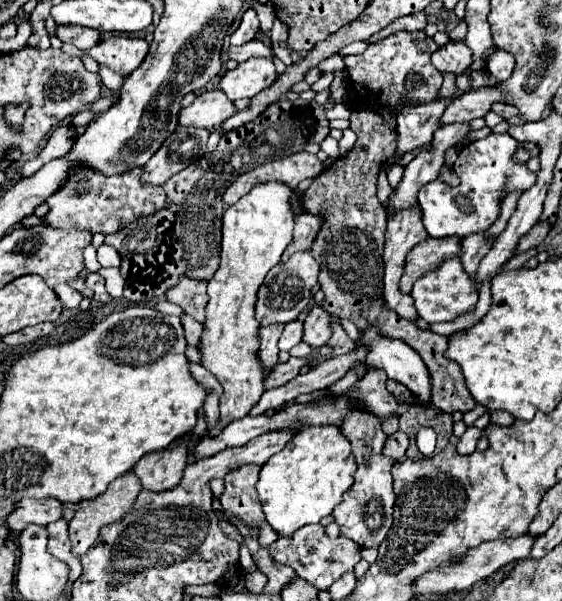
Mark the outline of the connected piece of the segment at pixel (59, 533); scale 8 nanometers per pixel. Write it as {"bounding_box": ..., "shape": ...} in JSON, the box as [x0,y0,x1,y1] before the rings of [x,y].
{"bounding_box":[45,518,82,582],"shape":[[[61,518],[61,520],[55,520],[53,524],[47,524],[45,526],[47,532],[49,532],[49,552],[63,560],[69,568],[71,568],[71,574],[69,574],[69,580],[75,582],[82,573],[82,565],[73,554],[71,554],[71,542],[69,542],[69,536],[67,536],[67,520]]]}

